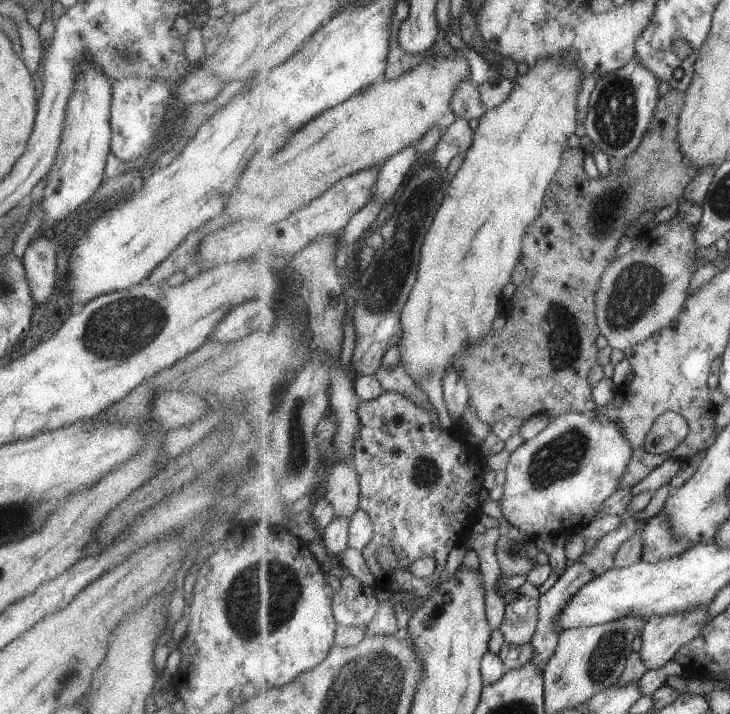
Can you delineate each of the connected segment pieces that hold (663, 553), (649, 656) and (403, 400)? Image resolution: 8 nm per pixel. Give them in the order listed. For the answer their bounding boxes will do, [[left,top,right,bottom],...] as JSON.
[[643,507,697,564],[640,606,713,670],[352,391,485,597]]

